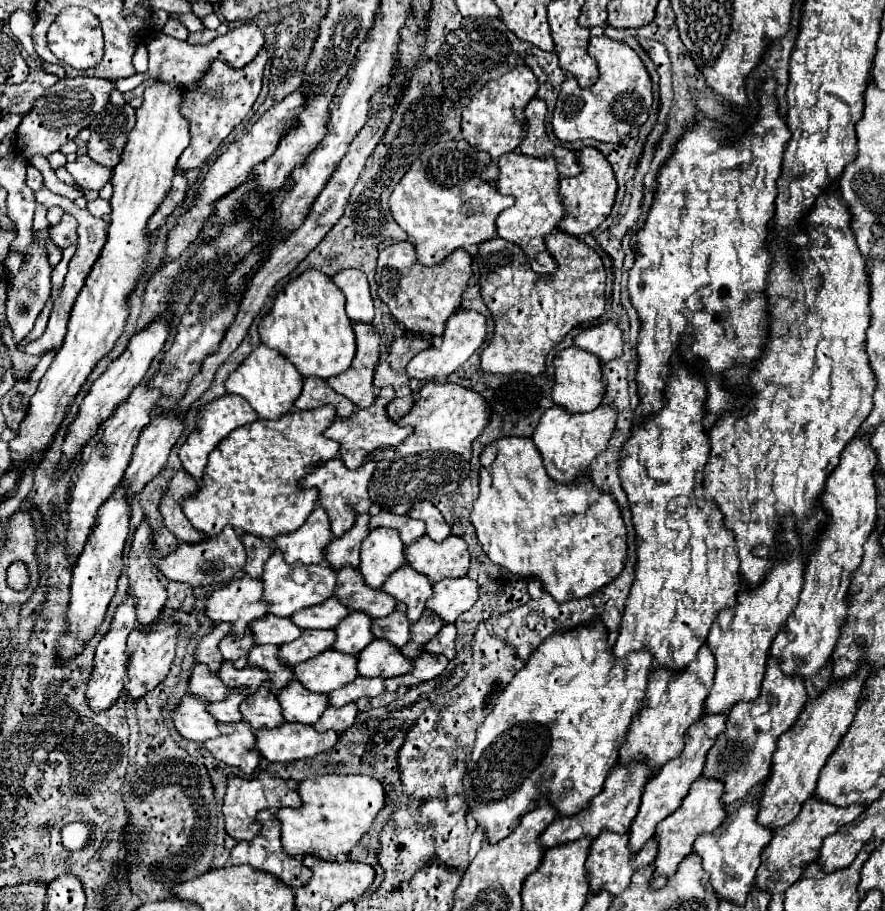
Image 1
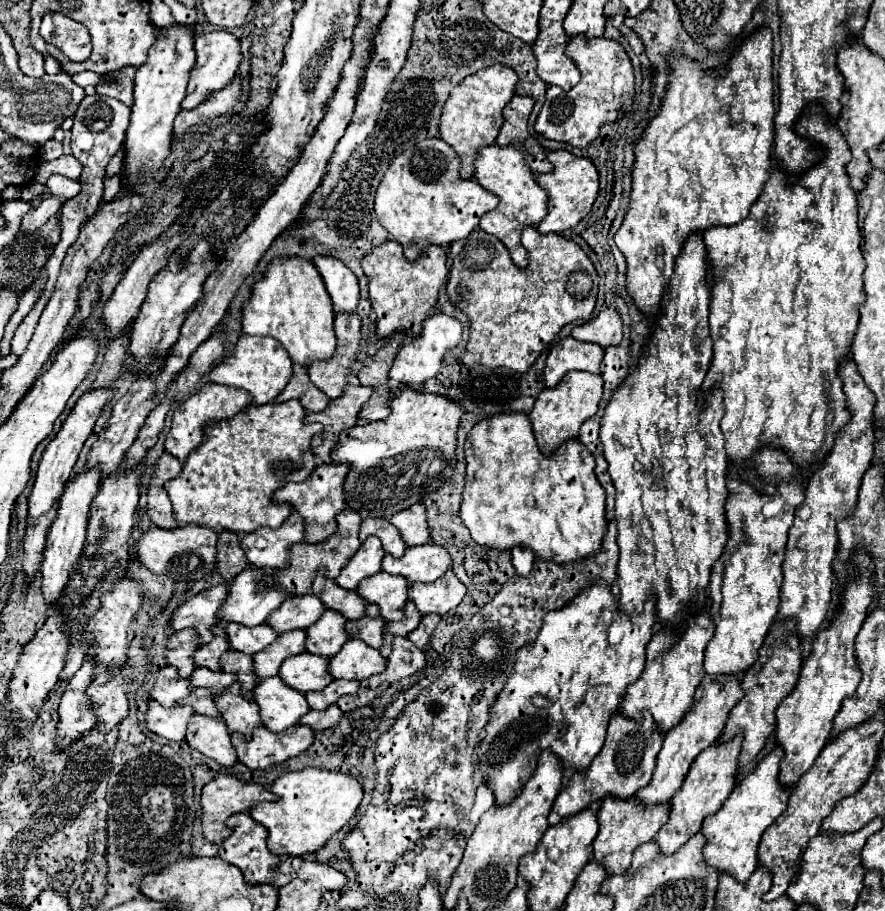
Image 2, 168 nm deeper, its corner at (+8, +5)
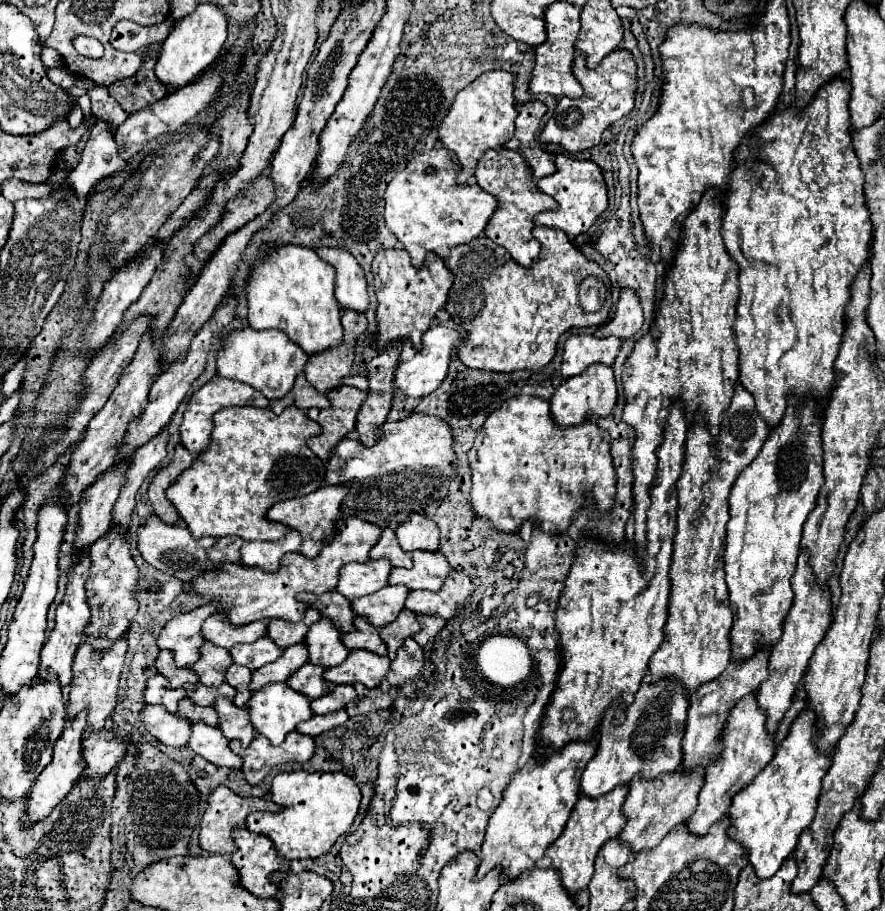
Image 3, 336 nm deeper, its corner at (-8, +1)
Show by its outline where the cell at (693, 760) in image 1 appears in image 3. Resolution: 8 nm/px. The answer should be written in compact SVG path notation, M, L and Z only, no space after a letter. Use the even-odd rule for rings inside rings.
M756 652L752 660L744 660L740 668L736 664L728 664L728 668L714 680L702 684L698 690L690 694L690 708L688 708L688 720L686 720L686 734L682 740L682 750L684 750L684 762L682 766L686 770L696 770L698 766L708 766L714 762L722 750L720 744L720 734L726 724L726 718L730 710L738 704L740 698L744 698L750 692L758 692L760 682L768 678L768 656L770 652Z

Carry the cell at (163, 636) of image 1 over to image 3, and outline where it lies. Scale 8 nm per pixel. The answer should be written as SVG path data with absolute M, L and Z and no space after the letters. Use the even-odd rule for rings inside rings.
M100 730L90 734L82 742L82 760L84 768L80 778L102 780L118 762L124 758L124 742L116 740L116 734L110 730Z

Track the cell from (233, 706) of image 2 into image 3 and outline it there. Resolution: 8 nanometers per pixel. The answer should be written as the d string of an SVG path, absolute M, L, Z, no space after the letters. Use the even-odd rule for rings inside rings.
M230 698L216 700L216 712L218 712L218 728L224 732L228 740L240 740L242 748L248 748L248 744L256 738L256 730L248 722L248 710L238 708L232 704Z

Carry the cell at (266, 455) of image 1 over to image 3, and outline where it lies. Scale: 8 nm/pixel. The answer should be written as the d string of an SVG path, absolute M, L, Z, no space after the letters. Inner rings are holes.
M288 406L280 416L268 408L224 408L214 416L212 440L206 452L192 460L174 484L166 490L166 498L174 504L180 518L186 522L192 536L240 536L242 540L280 540L288 528L284 524L268 522L266 512L280 500L306 496L322 486L324 462L306 446L306 440L316 436L320 426L306 416L304 410Z

